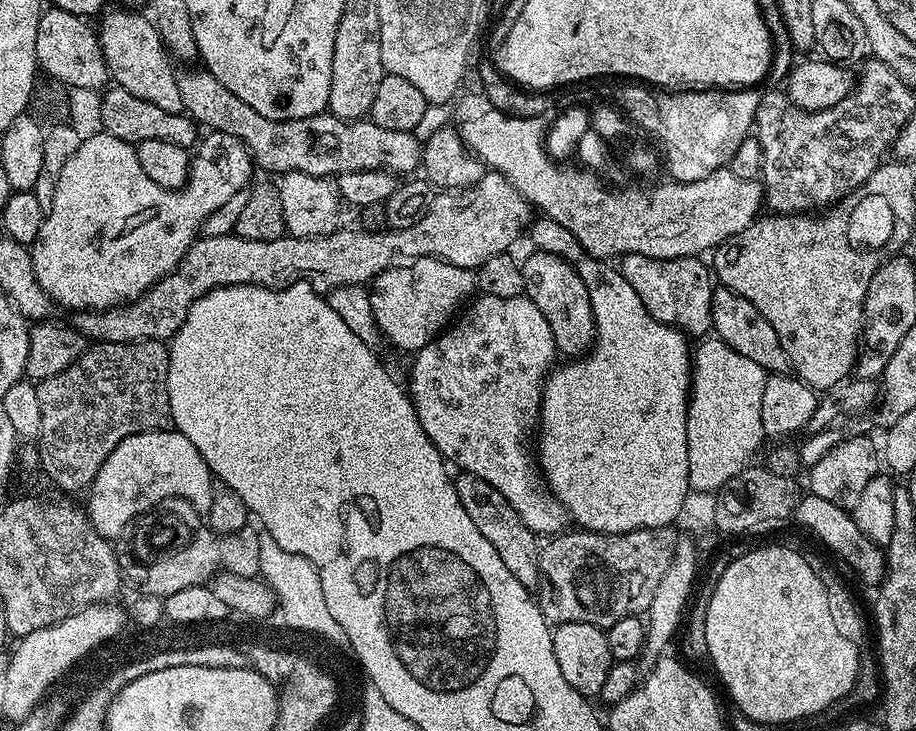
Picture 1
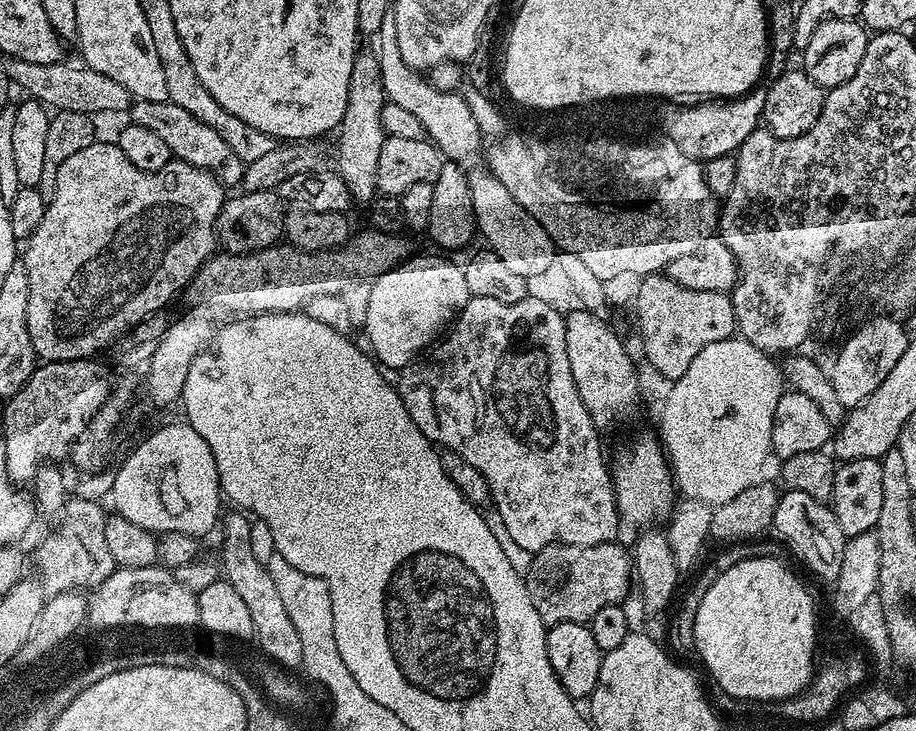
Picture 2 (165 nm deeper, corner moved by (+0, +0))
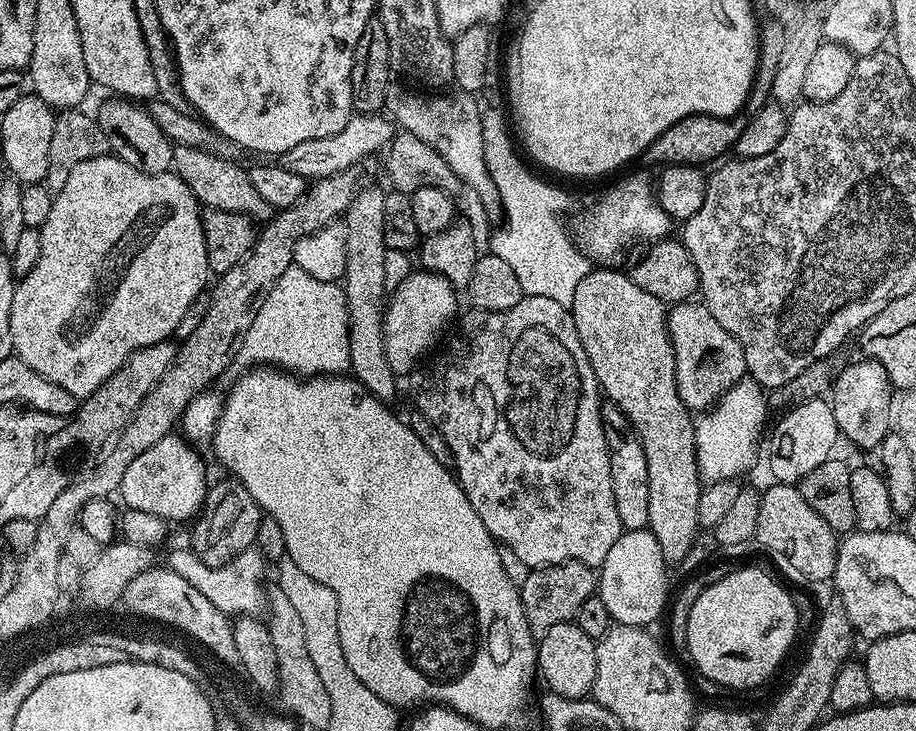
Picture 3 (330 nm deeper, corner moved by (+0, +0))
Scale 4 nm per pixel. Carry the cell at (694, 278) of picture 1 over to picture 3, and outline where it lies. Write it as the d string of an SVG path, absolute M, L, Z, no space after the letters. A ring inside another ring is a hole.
M685 302L667 309L668 337L674 350L676 385L682 402L693 414L703 414L716 407L722 397L740 380L748 367L744 348L710 314L703 302Z

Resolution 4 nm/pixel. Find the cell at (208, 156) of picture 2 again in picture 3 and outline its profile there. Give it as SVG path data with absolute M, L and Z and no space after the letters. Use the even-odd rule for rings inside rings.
M177 144L172 149L172 163L176 175L181 176L190 186L197 201L205 209L222 210L226 214L246 216L253 222L267 222L272 219L274 210L266 198L258 198L258 192L250 186L247 171L237 161L224 161L208 154L205 150L191 149L190 146Z

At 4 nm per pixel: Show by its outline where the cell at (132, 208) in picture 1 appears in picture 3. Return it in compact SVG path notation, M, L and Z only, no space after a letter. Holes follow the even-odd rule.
M115 154L86 158L86 162L78 162L78 166L70 170L70 178L66 178L66 186L62 186L62 190L53 195L50 215L39 228L38 262L34 262L30 274L21 276L15 281L14 298L10 302L13 353L19 356L22 362L26 362L30 370L38 370L42 378L62 386L62 390L68 390L77 398L93 396L128 361L129 356L146 346L165 343L175 333L178 322L182 320L186 310L194 302L194 298L198 298L205 291L204 283L210 279L210 273L206 258L206 238L200 221L201 215L202 208L196 196L175 171L146 174L130 166L130 162Z

